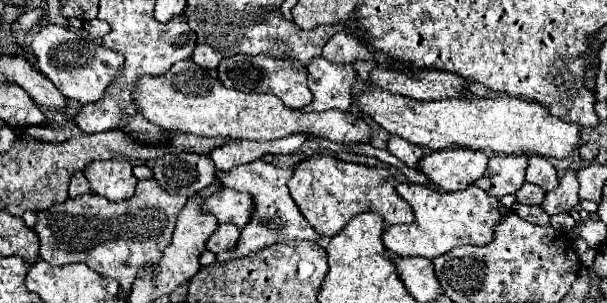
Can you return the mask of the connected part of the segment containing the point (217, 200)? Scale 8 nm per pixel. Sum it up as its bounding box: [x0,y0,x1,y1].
[203,188,253,228]

